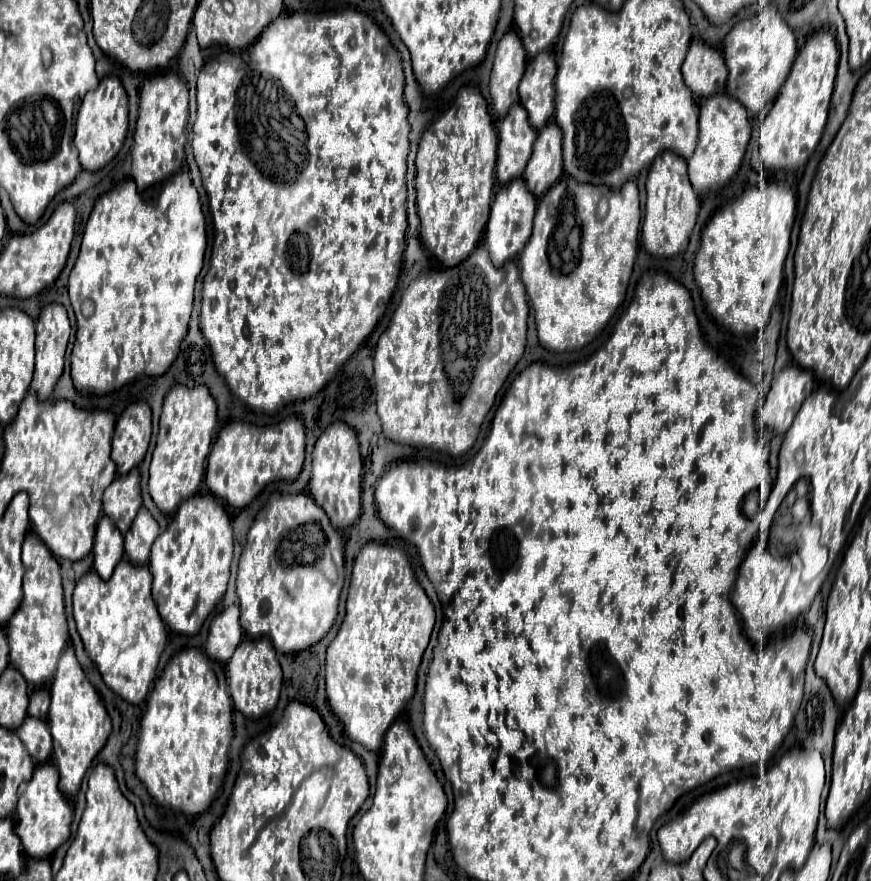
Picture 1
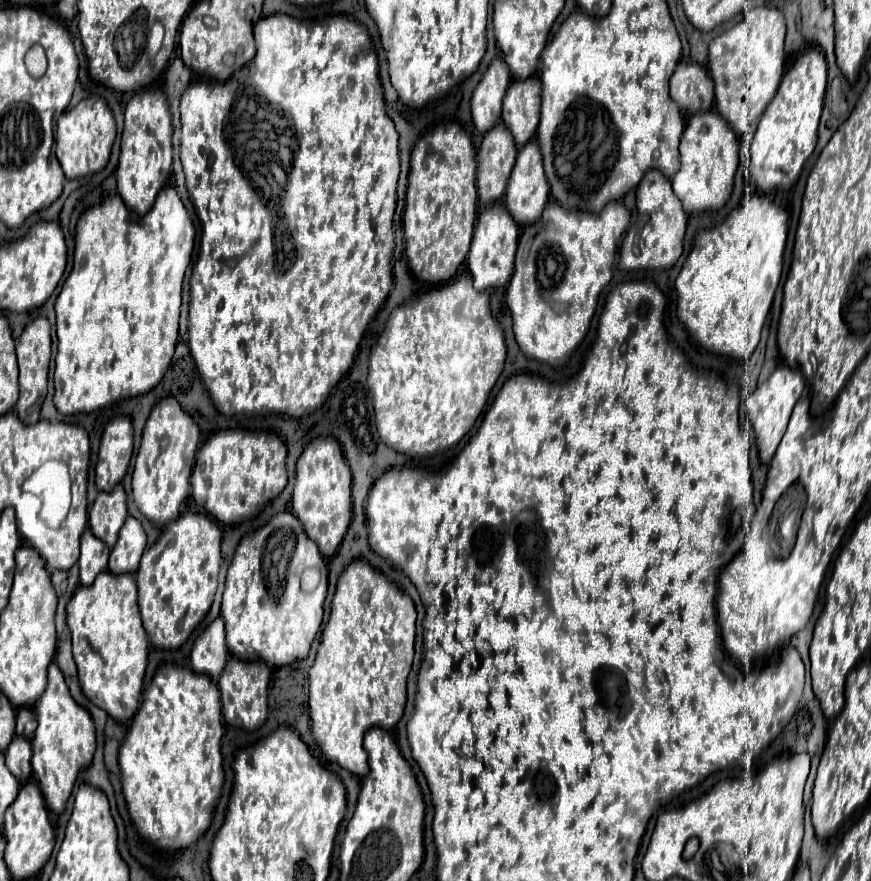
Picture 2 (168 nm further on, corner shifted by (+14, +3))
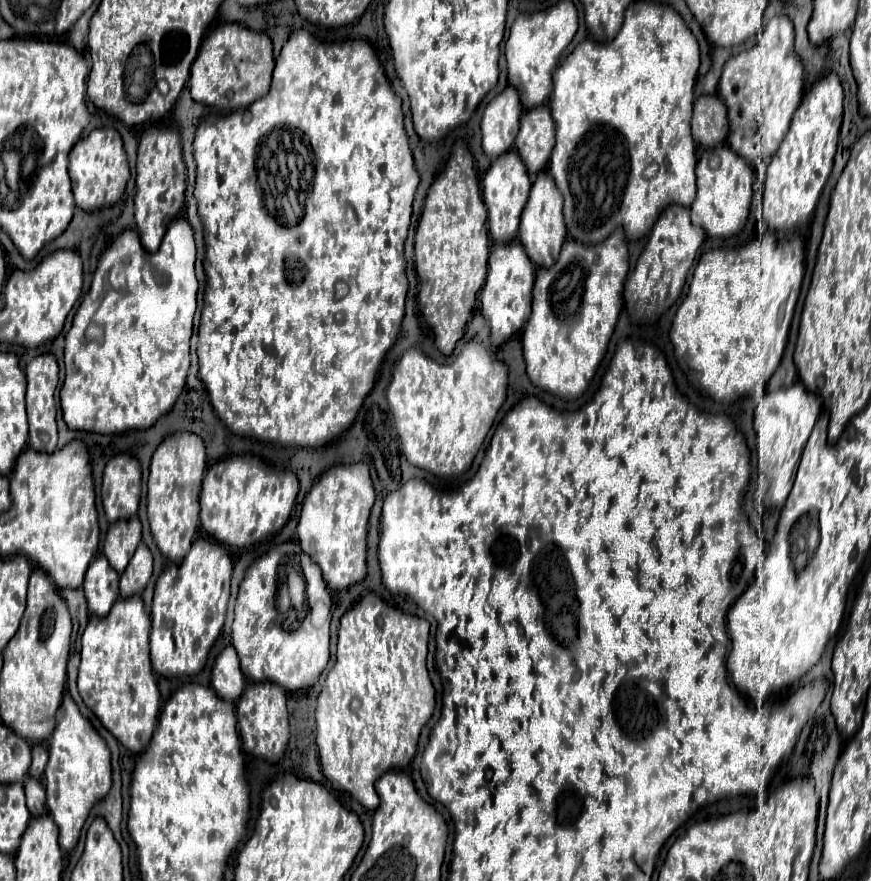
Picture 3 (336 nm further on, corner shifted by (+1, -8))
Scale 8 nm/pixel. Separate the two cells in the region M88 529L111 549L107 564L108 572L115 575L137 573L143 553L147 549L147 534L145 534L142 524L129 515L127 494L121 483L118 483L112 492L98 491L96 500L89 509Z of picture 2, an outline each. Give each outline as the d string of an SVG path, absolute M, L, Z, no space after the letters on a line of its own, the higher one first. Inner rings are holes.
M118 483L112 492L98 491L96 500L89 509L88 529L112 549L128 515L127 494L121 483Z
M128 515L120 529L118 541L110 551L108 572L115 575L137 573L145 549L147 534L142 524Z

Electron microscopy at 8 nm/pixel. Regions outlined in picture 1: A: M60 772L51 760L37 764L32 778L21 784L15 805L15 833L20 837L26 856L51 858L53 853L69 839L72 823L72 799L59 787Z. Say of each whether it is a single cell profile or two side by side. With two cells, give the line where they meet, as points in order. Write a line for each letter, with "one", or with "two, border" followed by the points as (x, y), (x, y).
A: one

